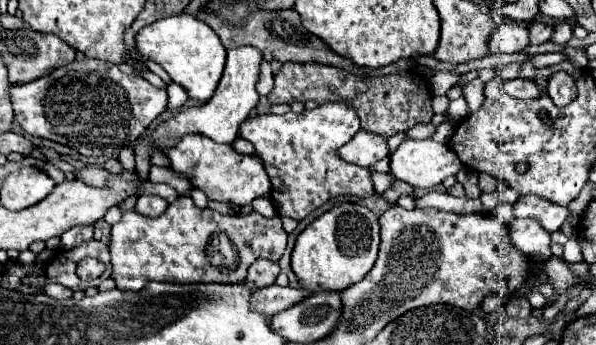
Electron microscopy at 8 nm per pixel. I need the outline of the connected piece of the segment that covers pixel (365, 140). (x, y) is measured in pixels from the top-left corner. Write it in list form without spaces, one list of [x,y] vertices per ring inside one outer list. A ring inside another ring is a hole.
[[[359,130],[351,142],[347,142],[339,156],[351,164],[359,164],[365,168],[371,168],[377,160],[389,156],[389,146],[387,146],[387,138],[377,136],[373,132],[365,132]]]

